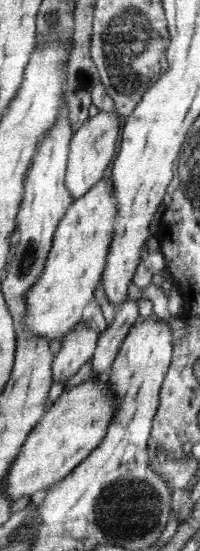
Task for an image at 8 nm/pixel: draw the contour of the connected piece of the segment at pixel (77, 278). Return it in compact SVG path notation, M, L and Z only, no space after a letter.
M109 178L99 180L83 196L74 199L56 228L40 279L25 294L25 331L47 341L63 339L82 319L83 309L93 301L95 287L105 269L115 221L117 198Z

